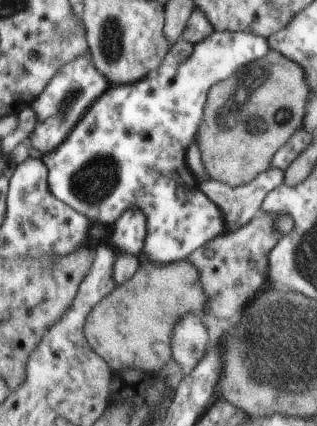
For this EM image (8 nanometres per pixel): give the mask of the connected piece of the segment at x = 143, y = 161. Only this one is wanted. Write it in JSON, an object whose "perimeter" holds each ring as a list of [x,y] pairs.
{"perimeter":[[[214,29],[208,38],[194,44],[192,54],[185,62],[174,60],[164,63],[158,72],[134,84],[110,85],[109,90],[73,125],[65,142],[41,158],[48,168],[50,192],[78,214],[84,214],[92,226],[113,226],[128,206],[140,206],[144,212],[156,210],[156,218],[148,218],[148,236],[144,242],[144,254],[156,262],[184,260],[194,250],[209,244],[210,240],[222,237],[226,233],[225,215],[208,196],[198,190],[194,176],[186,168],[186,148],[191,146],[194,132],[204,119],[206,94],[209,94],[213,85],[230,78],[249,62],[264,58],[270,50],[266,37],[250,32]]]}

